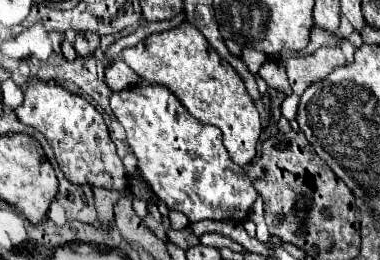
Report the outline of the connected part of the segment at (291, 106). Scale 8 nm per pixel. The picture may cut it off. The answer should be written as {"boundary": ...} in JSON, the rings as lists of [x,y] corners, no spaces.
{"boundary":[[[292,93],[290,96],[286,97],[286,99],[281,104],[281,113],[282,115],[291,121],[291,119],[295,119],[297,115],[299,107],[299,95]]]}

